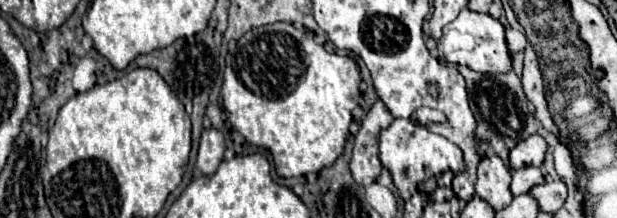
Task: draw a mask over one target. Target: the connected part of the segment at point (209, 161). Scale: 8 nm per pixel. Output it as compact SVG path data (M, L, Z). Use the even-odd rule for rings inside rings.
M204 128L202 138L200 138L200 148L198 148L198 158L196 166L202 174L212 174L216 172L218 164L224 158L224 136L216 128Z

